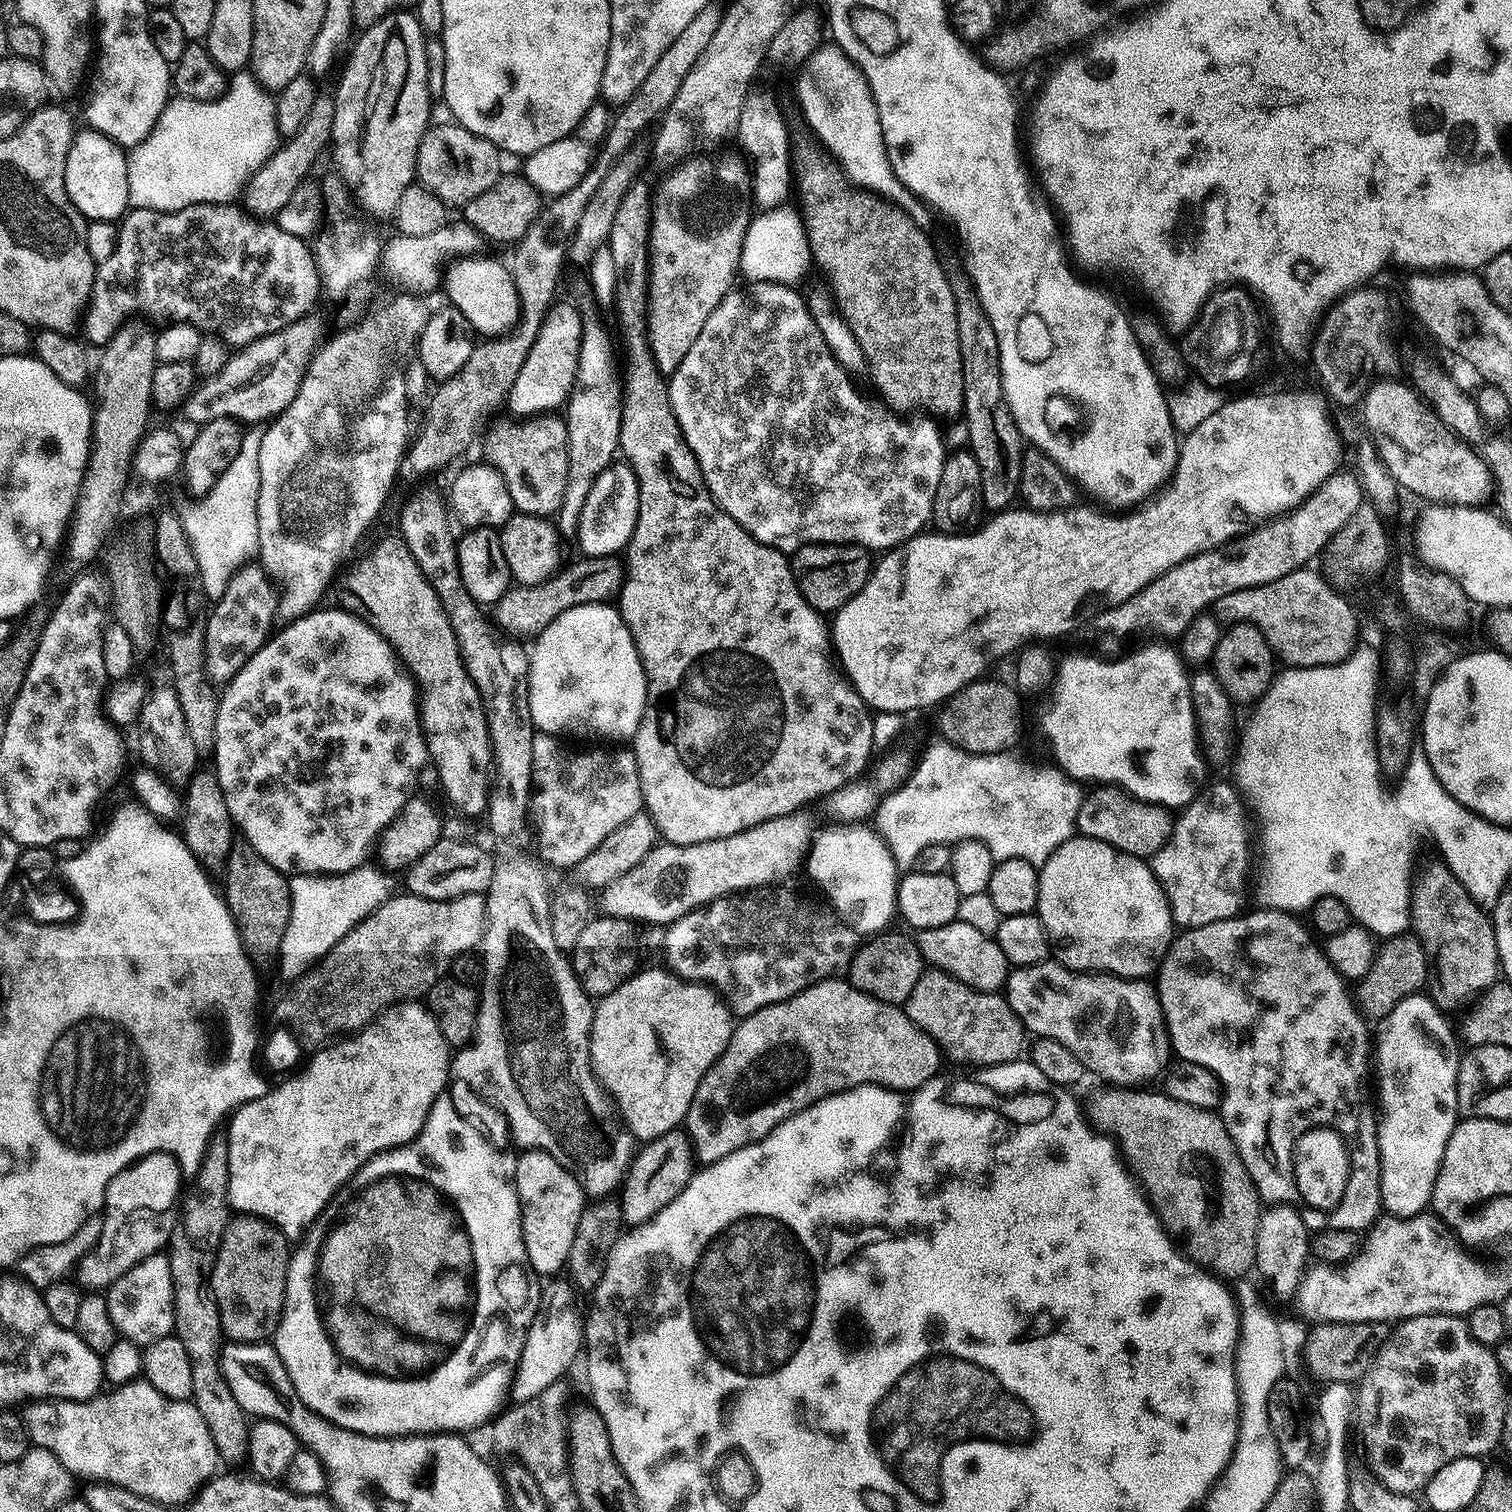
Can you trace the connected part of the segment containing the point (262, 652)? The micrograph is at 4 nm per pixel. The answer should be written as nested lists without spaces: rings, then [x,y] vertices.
[[[343,606],[336,608],[317,607],[296,620],[285,623],[280,633],[269,635],[264,645],[234,674],[234,678],[223,685],[216,706],[214,726],[214,750],[212,756],[216,764],[214,771],[225,795],[229,818],[238,829],[239,835],[270,866],[285,874],[331,874],[349,872],[360,867],[369,859],[380,835],[390,826],[390,822],[413,795],[420,774],[429,763],[428,747],[424,741],[424,731],[420,725],[420,702],[416,681],[408,674],[395,650],[378,630],[374,630],[361,616],[355,616]]]

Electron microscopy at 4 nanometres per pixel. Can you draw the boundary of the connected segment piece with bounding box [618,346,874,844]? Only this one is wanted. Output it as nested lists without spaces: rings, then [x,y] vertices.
[[[640,346],[637,350],[632,373],[628,376],[628,392],[626,388],[626,403],[620,421],[619,451],[634,470],[640,487],[638,522],[626,549],[628,560],[624,584],[620,587],[618,609],[634,638],[648,683],[642,722],[634,737],[634,751],[642,782],[644,808],[656,823],[657,833],[669,844],[701,844],[726,838],[730,834],[753,828],[755,824],[779,816],[791,816],[807,800],[814,800],[818,796],[827,798],[839,788],[861,779],[874,751],[873,709],[838,671],[830,651],[829,625],[825,617],[811,608],[806,598],[802,598],[802,590],[798,590],[789,557],[776,548],[758,542],[746,529],[738,526],[730,514],[716,505],[702,478],[702,470],[690,446],[686,446],[682,430],[672,413],[666,378],[652,361],[652,352],[646,346]]]

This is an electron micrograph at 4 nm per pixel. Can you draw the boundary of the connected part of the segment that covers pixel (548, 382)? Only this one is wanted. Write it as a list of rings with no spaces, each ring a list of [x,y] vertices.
[[[556,302],[548,309],[538,338],[534,346],[530,346],[530,354],[526,362],[522,362],[522,370],[518,370],[518,378],[514,378],[514,386],[506,397],[506,408],[513,412],[513,417],[531,418],[552,414],[565,407],[576,386],[580,342],[584,337],[585,327],[586,321],[572,304]]]

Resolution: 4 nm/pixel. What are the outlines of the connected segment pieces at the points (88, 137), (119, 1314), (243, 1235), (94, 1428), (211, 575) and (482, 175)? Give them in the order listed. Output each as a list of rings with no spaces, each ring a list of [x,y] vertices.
[[[91,130],[77,131],[72,137],[70,154],[66,154],[66,194],[70,194],[70,202],[82,213],[84,219],[119,221],[129,211],[128,203],[128,156],[125,149],[121,148],[110,138],[100,132]]]
[[[167,1255],[150,1256],[126,1270],[126,1274],[122,1274],[122,1278],[115,1280],[112,1287],[107,1289],[106,1297],[110,1318],[123,1339],[139,1346],[147,1346],[158,1342],[158,1338],[173,1335],[176,1327],[174,1282]]]
[[[236,1214],[229,1219],[212,1271],[220,1330],[229,1341],[254,1344],[275,1337],[284,1313],[289,1259],[290,1241],[276,1225],[261,1216]]]
[[[137,1378],[126,1384],[113,1387],[110,1390],[113,1392],[108,1391],[101,1391],[90,1400],[38,1400],[29,1403],[25,1407],[28,1409],[22,1412],[22,1421],[25,1431],[28,1433],[29,1441],[35,1447],[50,1450],[50,1454],[54,1454],[54,1458],[58,1458],[58,1462],[62,1462],[62,1466],[66,1466],[66,1470],[71,1472],[73,1477],[85,1476],[83,1479],[88,1482],[103,1482],[122,1486],[142,1498],[157,1500],[160,1504],[169,1506],[187,1504],[199,1492],[203,1484],[208,1483],[213,1476],[217,1475],[219,1468],[216,1467],[221,1467],[222,1464],[218,1450],[214,1446],[214,1438],[210,1434],[210,1426],[206,1426],[206,1418],[202,1418],[198,1406],[193,1404],[191,1399],[175,1400],[174,1398],[166,1398],[166,1394],[158,1394],[158,1390],[154,1390],[154,1386],[150,1386],[150,1382],[143,1378]]]
[[[248,430],[244,432],[244,441],[230,466],[218,478],[218,482],[207,496],[203,497],[204,512],[196,516],[196,525],[191,525],[190,539],[192,549],[196,551],[196,561],[200,575],[198,583],[201,592],[209,601],[215,602],[226,594],[230,586],[230,578],[245,562],[251,561],[260,551],[258,546],[258,482],[260,471],[258,470],[258,450],[262,446],[263,431]]]
[[[433,123],[425,132],[416,155],[416,180],[429,188],[440,201],[449,206],[469,204],[482,190],[490,190],[502,175],[502,153],[486,138],[466,130],[461,124]]]

